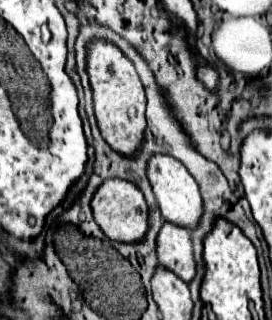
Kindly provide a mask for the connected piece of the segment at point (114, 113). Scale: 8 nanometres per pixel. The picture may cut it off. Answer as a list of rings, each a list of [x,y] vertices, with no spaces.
[[[92,39],[86,51],[86,71],[90,77],[96,121],[104,141],[122,155],[134,155],[146,127],[146,95],[140,77],[134,69],[134,63],[114,43],[106,39]]]

